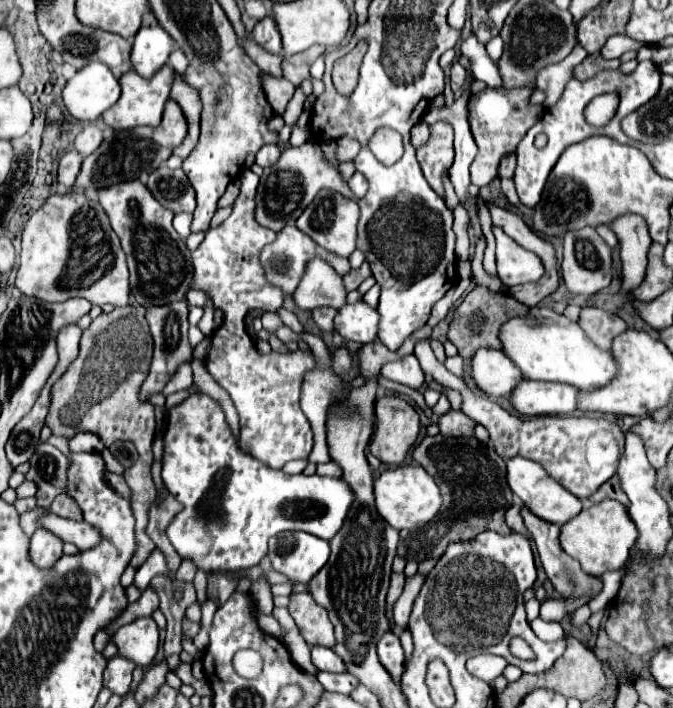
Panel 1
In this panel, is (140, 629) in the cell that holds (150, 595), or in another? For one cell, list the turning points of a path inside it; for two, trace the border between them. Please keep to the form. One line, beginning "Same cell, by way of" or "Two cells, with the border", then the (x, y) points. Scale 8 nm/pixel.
Two cells, with the border (110, 635), (113, 635), (116, 629), (119, 629), (121, 626), (130, 624), (139, 618), (152, 617)

